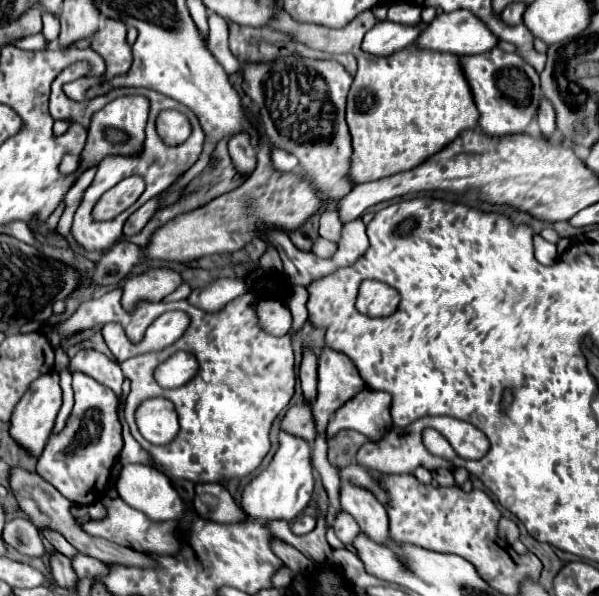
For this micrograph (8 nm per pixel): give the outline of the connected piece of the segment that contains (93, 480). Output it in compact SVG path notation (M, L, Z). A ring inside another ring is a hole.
M74 374L72 378L74 408L66 420L64 430L58 434L50 434L50 440L38 458L36 472L72 504L88 506L100 500L106 490L110 468L118 460L122 448L122 426L116 412L118 396L110 388L84 374Z

